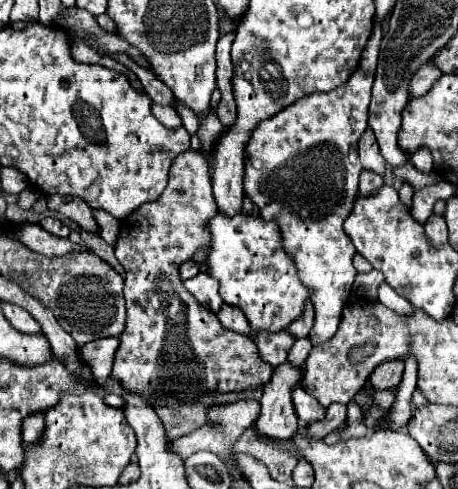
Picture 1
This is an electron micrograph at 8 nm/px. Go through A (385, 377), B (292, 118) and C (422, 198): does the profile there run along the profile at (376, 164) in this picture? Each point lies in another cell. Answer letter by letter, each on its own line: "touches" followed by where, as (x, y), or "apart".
A: apart
B: touches (357, 150)
C: apart

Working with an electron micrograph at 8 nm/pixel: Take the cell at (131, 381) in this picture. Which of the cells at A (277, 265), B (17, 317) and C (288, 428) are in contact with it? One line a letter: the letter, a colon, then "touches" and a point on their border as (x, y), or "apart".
A: touches (209, 229)
B: apart
C: touches (271, 377)

